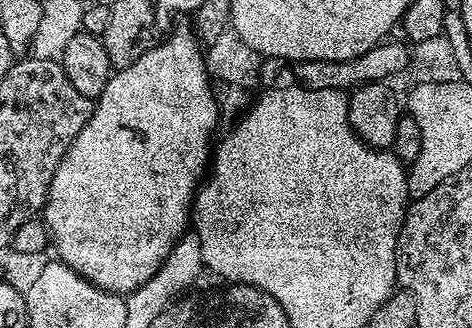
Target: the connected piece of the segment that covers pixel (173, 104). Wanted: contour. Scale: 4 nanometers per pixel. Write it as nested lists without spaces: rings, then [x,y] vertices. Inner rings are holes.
[[[175,27],[166,34],[167,41],[160,40],[152,49],[145,51],[141,59],[129,63],[129,67],[115,69],[111,78],[105,83],[105,91],[94,102],[91,118],[81,127],[77,139],[65,151],[61,163],[57,163],[57,171],[53,171],[53,179],[49,183],[47,201],[43,205],[42,222],[47,226],[50,244],[55,245],[54,256],[73,271],[77,271],[89,283],[101,287],[110,293],[128,295],[141,287],[166,261],[166,257],[173,251],[179,238],[189,229],[189,214],[197,183],[204,180],[209,169],[209,158],[213,153],[211,132],[220,124],[217,103],[211,94],[212,78],[207,72],[207,65],[203,61],[203,50],[192,30]]]

